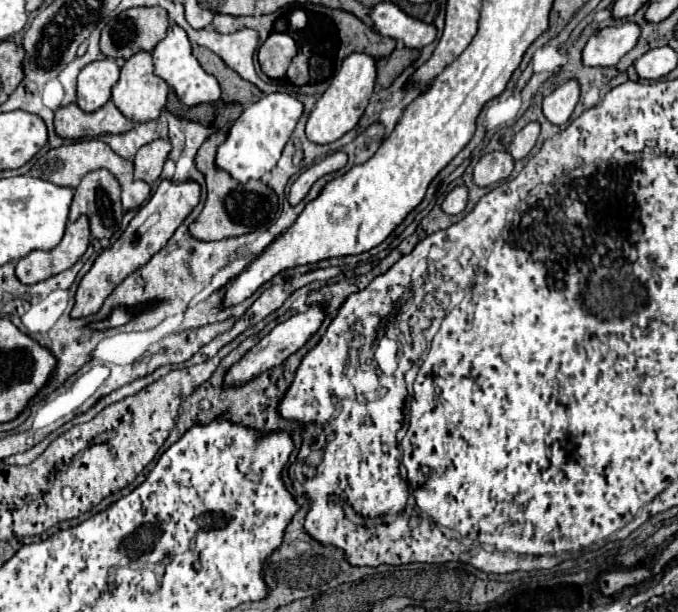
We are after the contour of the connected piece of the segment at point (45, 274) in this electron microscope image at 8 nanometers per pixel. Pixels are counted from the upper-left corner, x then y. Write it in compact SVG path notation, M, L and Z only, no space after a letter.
M81 215L75 223L69 223L61 243L51 251L31 251L27 257L17 261L15 275L23 285L45 281L69 267L73 267L91 241L89 219Z

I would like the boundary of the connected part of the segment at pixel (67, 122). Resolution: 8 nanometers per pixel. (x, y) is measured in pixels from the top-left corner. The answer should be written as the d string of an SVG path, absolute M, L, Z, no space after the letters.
M111 101L93 113L81 111L75 103L55 111L55 131L63 139L83 139L107 133L119 135L127 133L131 127L133 121L129 121Z

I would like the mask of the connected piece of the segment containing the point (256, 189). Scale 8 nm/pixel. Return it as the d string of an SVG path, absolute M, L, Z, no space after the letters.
M223 133L211 135L201 145L201 149L197 151L197 157L195 157L195 165L205 175L205 181L207 181L205 207L199 213L197 221L193 221L189 225L189 233L199 241L217 241L217 239L227 239L227 237L251 233L257 227L261 227L267 219L271 219L271 213L277 215L277 209L279 209L277 195L261 181L251 181L247 185L241 185L241 183L233 181L225 171L215 167L215 151L223 141L225 141Z

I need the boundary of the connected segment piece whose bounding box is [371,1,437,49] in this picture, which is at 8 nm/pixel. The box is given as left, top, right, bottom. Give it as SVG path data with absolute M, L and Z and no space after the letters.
M389 1L377 3L371 9L371 19L373 19L373 29L377 33L381 33L383 37L393 37L395 41L403 41L405 47L413 49L429 45L437 35L437 29L433 25L427 25L419 19L405 15L397 5Z

